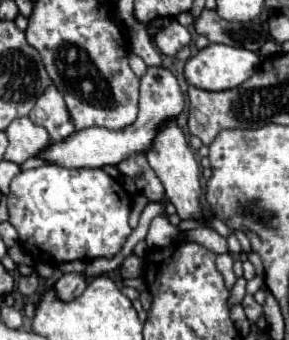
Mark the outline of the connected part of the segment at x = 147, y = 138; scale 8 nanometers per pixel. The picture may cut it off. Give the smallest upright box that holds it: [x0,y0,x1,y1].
[39,66,183,168]

